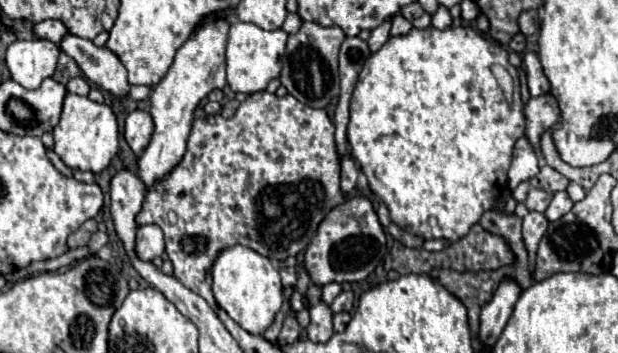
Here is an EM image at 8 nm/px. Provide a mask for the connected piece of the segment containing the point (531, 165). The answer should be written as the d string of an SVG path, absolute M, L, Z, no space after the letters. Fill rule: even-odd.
M521 137L515 143L515 151L513 151L513 163L509 169L509 189L513 191L519 183L531 181L537 173L539 173L537 155L535 155L533 147L529 145L529 141L525 137Z

